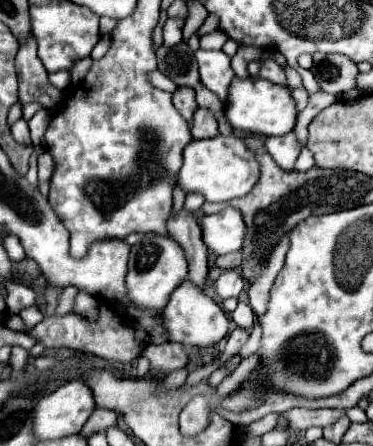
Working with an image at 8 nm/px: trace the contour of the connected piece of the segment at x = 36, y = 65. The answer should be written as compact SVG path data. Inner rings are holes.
M30 38L20 46L16 54L16 74L18 74L18 102L24 106L28 102L40 102L48 110L60 102L62 92L48 82L48 72L36 54L36 40Z

